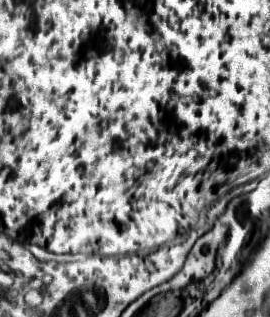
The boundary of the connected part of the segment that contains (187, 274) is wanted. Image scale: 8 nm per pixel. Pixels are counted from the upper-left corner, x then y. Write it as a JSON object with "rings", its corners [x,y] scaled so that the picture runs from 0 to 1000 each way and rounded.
{"rings":[[[804,697],[774,735],[737,748],[730,767],[715,773],[678,849],[619,893],[619,918],[678,912],[700,893],[767,874],[796,849],[796,804],[804,804],[811,767],[841,748],[841,729],[848,729],[848,716],[826,710],[819,697]]]}

